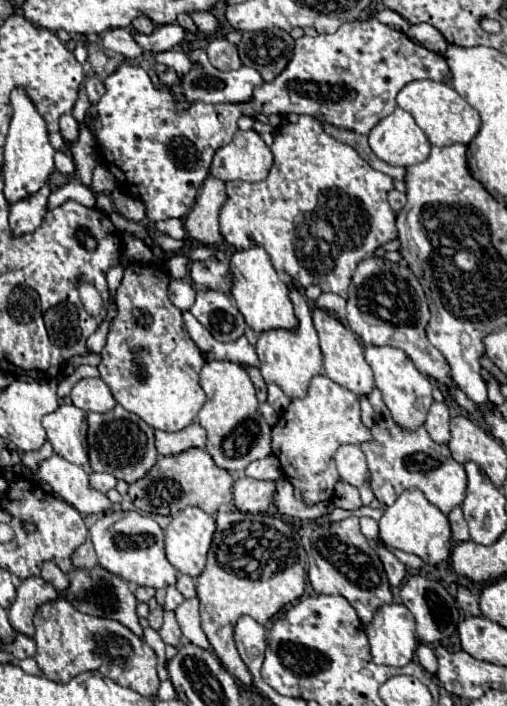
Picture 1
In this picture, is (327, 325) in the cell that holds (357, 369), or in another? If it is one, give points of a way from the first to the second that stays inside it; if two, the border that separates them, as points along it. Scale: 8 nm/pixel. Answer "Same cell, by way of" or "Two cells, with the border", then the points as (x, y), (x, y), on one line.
Same cell, by way of (344, 363), (336, 336)

